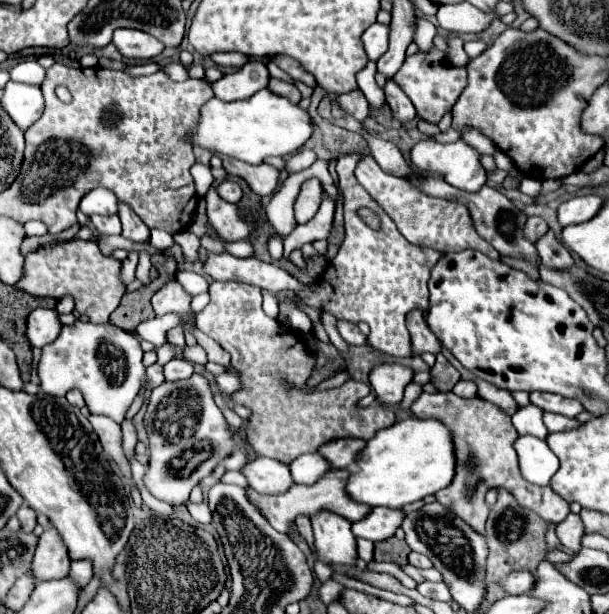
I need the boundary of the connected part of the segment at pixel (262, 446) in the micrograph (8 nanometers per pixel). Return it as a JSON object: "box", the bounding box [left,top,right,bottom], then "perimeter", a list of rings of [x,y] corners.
{"box":[197,281,395,463],"perimeter":[[[213,281],[209,287],[211,301],[209,305],[197,315],[197,327],[215,339],[225,351],[231,353],[231,367],[237,371],[241,389],[229,395],[233,405],[245,405],[251,409],[251,417],[243,423],[243,431],[247,435],[247,445],[255,451],[255,455],[273,457],[283,463],[291,463],[303,453],[315,453],[319,445],[339,439],[339,437],[359,437],[369,439],[379,429],[385,429],[395,423],[395,413],[391,407],[385,405],[371,405],[367,409],[359,409],[357,401],[371,391],[369,385],[360,381],[347,381],[335,389],[313,389],[307,381],[313,375],[317,357],[311,355],[307,343],[299,337],[299,333],[287,329],[277,319],[271,319],[261,309],[261,289],[255,285],[241,285],[241,281]]]}

